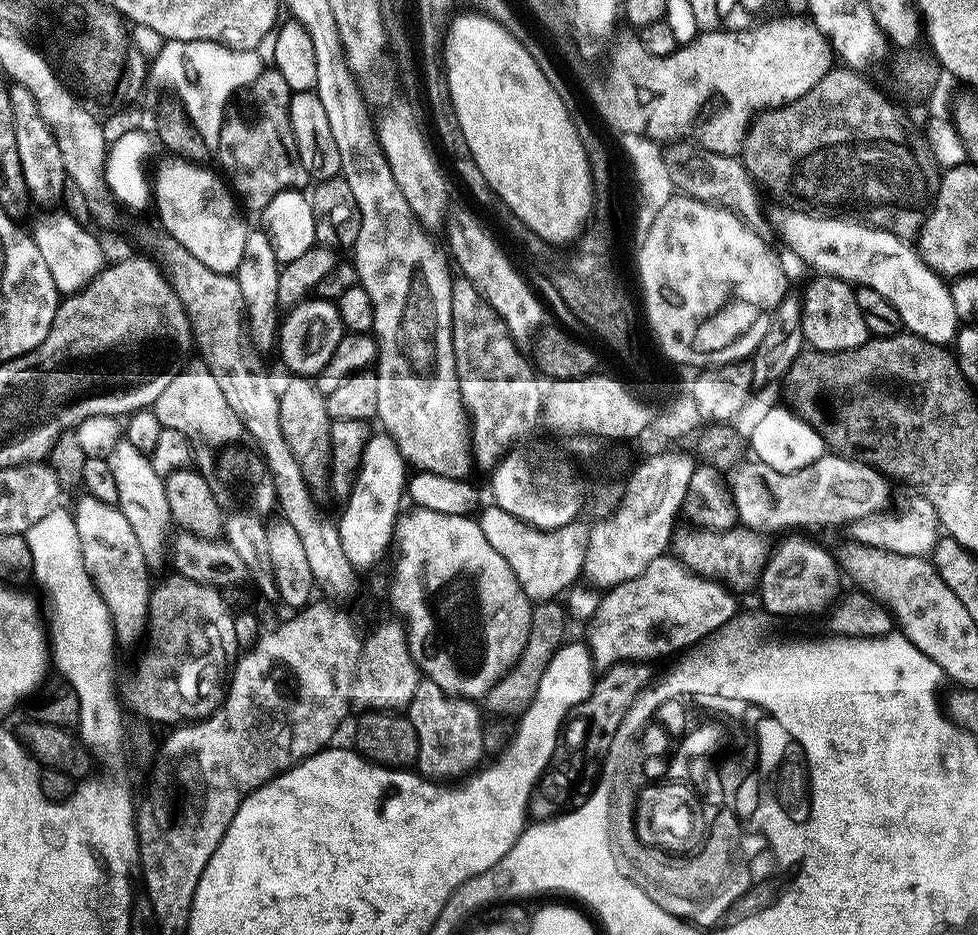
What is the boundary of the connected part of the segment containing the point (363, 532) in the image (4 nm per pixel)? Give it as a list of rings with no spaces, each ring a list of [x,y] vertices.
[[[387,434],[369,435],[368,445],[362,456],[360,471],[356,473],[352,481],[352,490],[347,493],[344,504],[344,513],[338,519],[338,533],[341,538],[343,553],[349,558],[353,567],[357,570],[372,568],[384,556],[384,551],[390,548],[394,540],[394,529],[401,513],[400,498],[406,494],[406,461],[400,451],[396,449],[396,443]]]

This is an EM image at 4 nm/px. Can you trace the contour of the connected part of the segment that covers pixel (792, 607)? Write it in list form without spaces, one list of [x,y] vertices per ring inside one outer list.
[[[798,534],[792,535],[790,540],[784,541],[768,557],[768,564],[763,570],[758,593],[765,610],[776,616],[808,616],[811,612],[827,613],[837,603],[840,592],[842,573],[837,565],[836,557],[831,551],[827,552],[818,544],[810,540],[802,540]]]

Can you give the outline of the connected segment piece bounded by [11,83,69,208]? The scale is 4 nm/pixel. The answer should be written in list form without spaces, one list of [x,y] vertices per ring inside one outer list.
[[[13,83],[11,89],[16,91],[16,108],[12,111],[14,138],[18,142],[18,156],[22,162],[22,176],[26,178],[26,190],[31,203],[40,208],[52,208],[64,196],[64,184],[69,183],[66,170],[63,168],[61,151],[58,144],[42,120],[38,105],[34,102],[30,90],[22,84]]]

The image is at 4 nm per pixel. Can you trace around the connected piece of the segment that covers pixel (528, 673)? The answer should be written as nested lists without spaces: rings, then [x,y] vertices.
[[[545,600],[533,607],[532,629],[530,638],[526,638],[526,650],[522,650],[518,662],[483,697],[482,704],[485,709],[488,707],[492,712],[501,712],[502,715],[513,718],[524,715],[524,711],[532,705],[532,699],[538,690],[538,684],[542,682],[542,674],[546,674],[550,658],[565,643],[564,620],[566,621],[565,605],[556,600]]]

